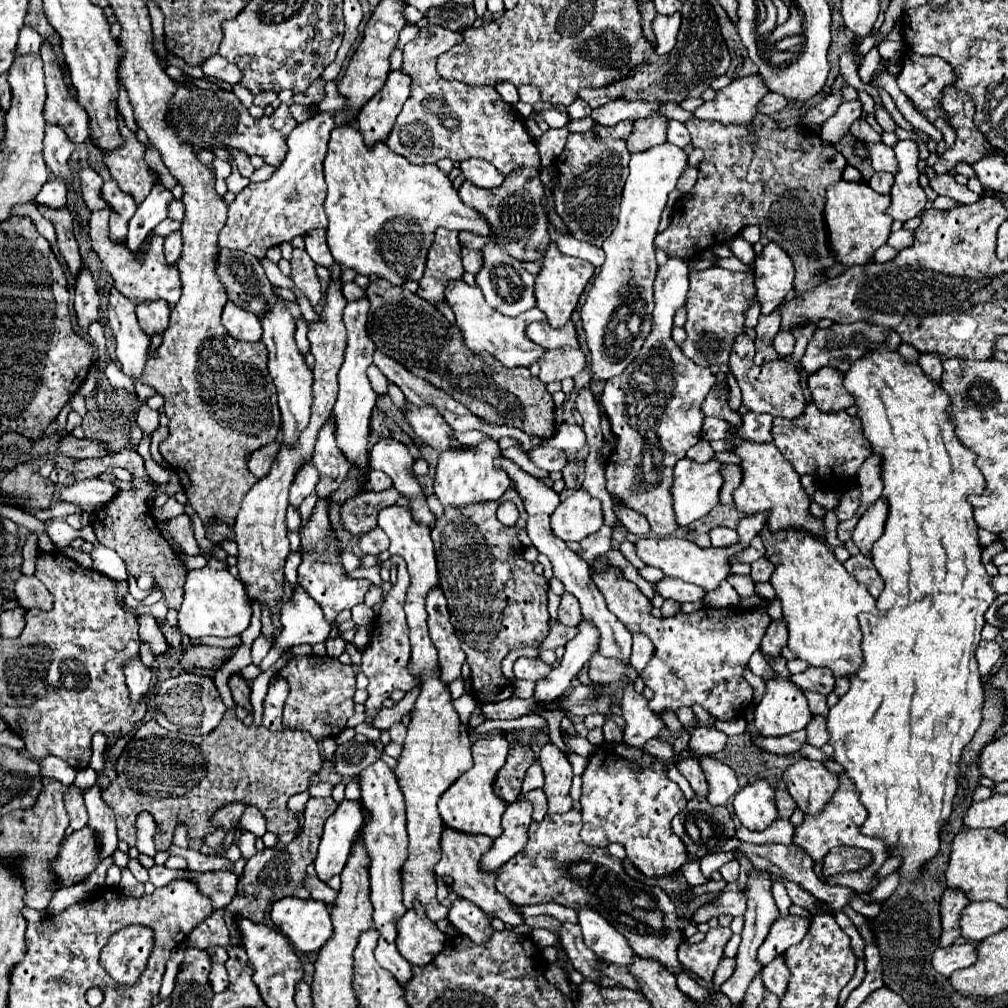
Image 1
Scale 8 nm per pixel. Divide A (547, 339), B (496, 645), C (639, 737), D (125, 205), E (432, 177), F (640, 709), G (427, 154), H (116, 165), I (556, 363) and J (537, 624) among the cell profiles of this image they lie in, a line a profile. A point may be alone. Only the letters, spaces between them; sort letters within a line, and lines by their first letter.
A
B J
C F
D
E
G
H
I

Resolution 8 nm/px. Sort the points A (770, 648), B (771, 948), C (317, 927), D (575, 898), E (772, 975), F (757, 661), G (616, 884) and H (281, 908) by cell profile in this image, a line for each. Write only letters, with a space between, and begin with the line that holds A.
A
B
C H
D G
E
F

